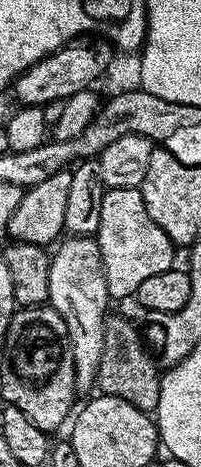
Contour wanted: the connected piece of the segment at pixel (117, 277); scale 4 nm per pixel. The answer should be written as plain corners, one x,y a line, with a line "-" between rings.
138,188
107,189
100,204
100,224
96,235
107,278
107,292
111,299
130,300
137,295
140,284
160,272
168,272
175,265
176,247
170,237
148,216
144,196

